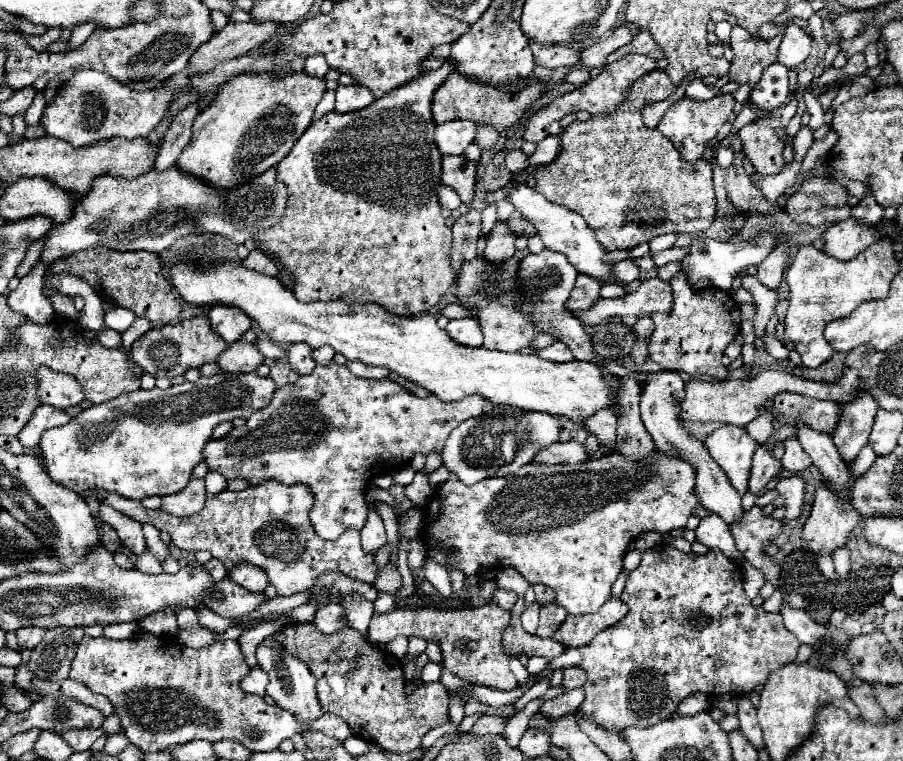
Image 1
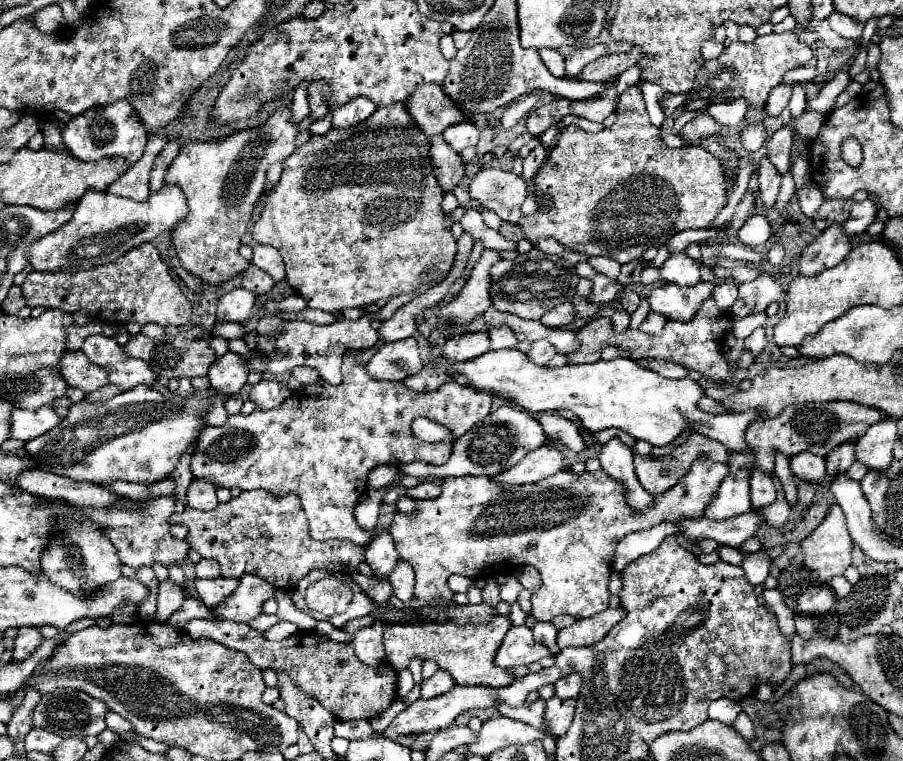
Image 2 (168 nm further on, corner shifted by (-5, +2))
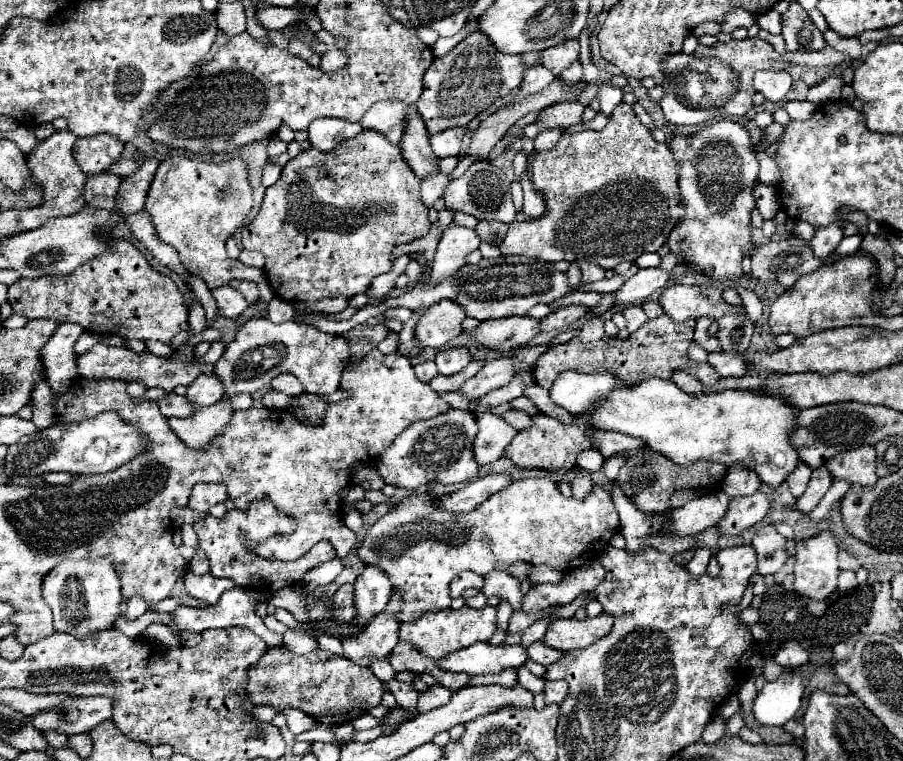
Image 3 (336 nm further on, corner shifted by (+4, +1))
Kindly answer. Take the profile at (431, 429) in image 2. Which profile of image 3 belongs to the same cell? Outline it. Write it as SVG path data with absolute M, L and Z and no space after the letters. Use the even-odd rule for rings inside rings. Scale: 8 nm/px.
M450 409L450 413L416 421L394 439L394 445L390 445L382 457L378 457L376 469L388 485L406 489L416 489L426 481L440 481L444 485L470 481L480 471L480 465L474 465L474 457L470 455L470 441L474 441L474 433L478 433L476 417L462 409Z

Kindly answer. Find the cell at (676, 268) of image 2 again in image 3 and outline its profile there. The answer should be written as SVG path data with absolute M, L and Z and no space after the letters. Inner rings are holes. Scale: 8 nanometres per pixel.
M660 267L640 269L634 277L630 277L618 291L614 305L638 305L641 306L660 287L664 287L670 279L670 273L666 273Z

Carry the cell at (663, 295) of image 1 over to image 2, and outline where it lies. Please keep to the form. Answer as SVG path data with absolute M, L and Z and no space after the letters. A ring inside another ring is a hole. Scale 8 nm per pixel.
M699 282L695 286L677 286L677 284L665 284L651 290L647 302L651 310L665 314L669 320L687 322L695 318L695 312L701 308L703 300L711 296L715 284L711 282Z

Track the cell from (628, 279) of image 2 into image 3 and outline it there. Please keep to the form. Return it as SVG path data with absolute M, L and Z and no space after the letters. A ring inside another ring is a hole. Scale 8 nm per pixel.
M592 291L592 293L572 293L568 297L562 297L562 301L554 301L550 305L558 307L558 309L566 307L566 305L572 305L572 303L586 305L586 307L596 307L602 301L602 297L604 297L604 293L596 293L596 291Z

